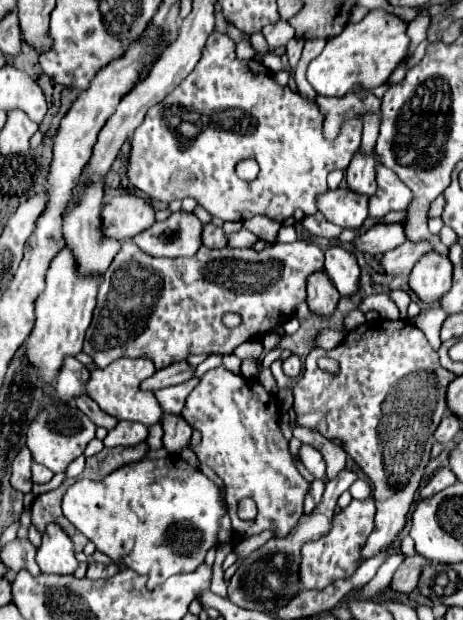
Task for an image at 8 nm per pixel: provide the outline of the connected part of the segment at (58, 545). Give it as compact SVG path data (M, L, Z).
M48 524L42 534L42 544L36 554L36 562L42 572L48 574L72 574L78 566L74 558L74 546L68 534L56 524Z

